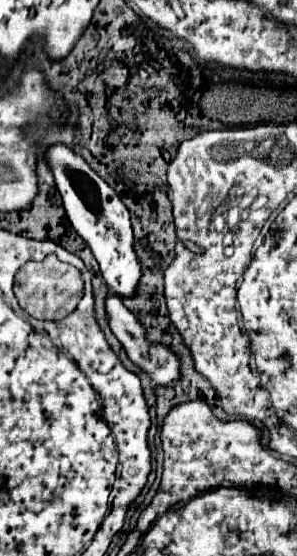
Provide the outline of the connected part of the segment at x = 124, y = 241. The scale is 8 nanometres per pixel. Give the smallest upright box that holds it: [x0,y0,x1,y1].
[46,143,140,297]

